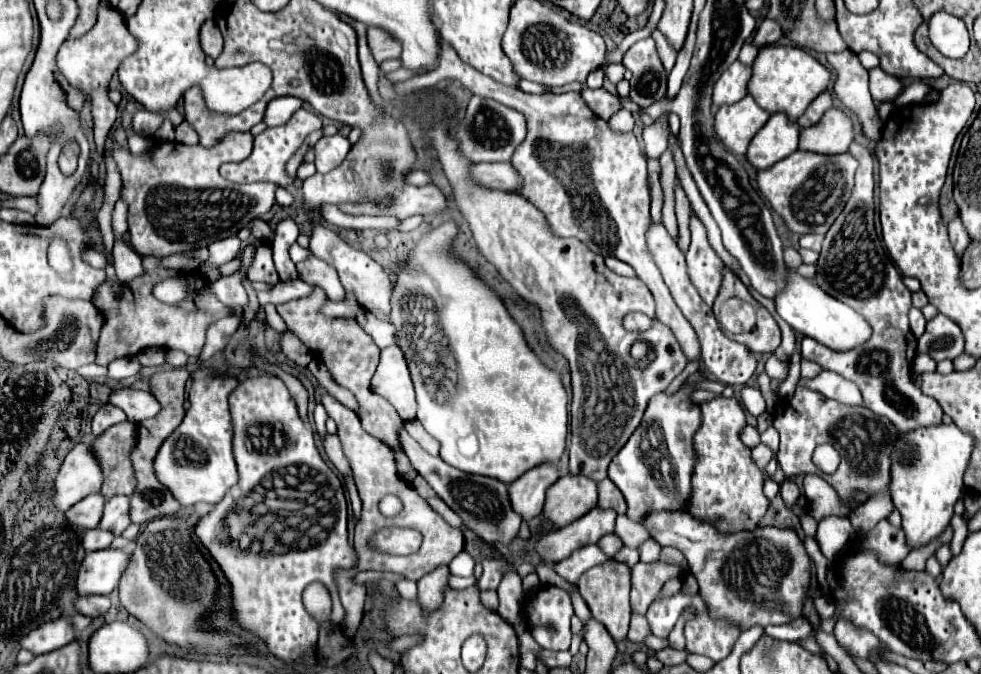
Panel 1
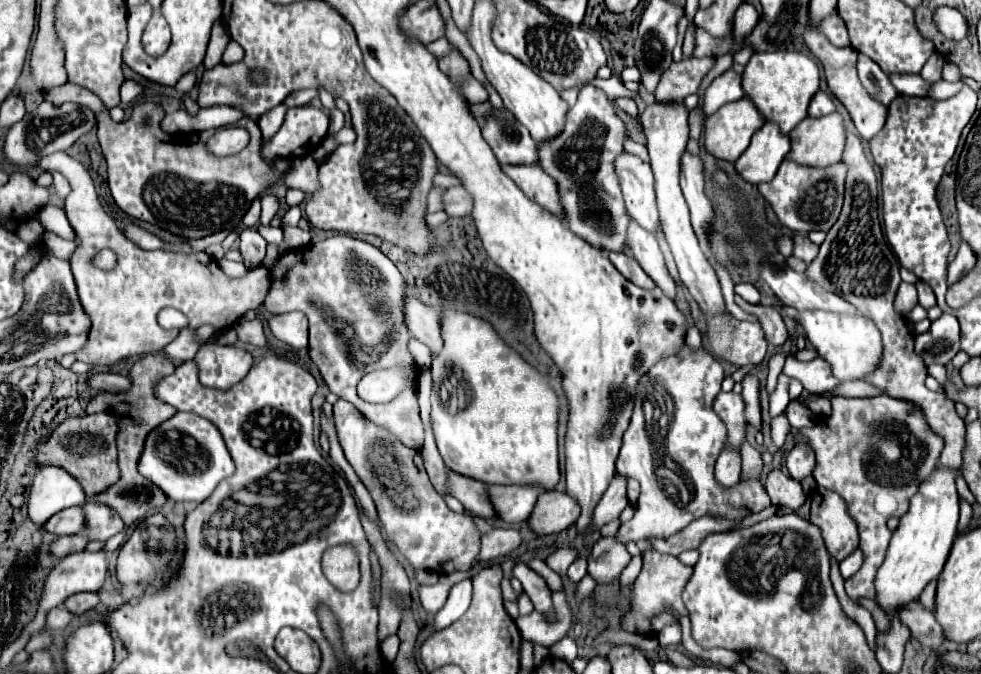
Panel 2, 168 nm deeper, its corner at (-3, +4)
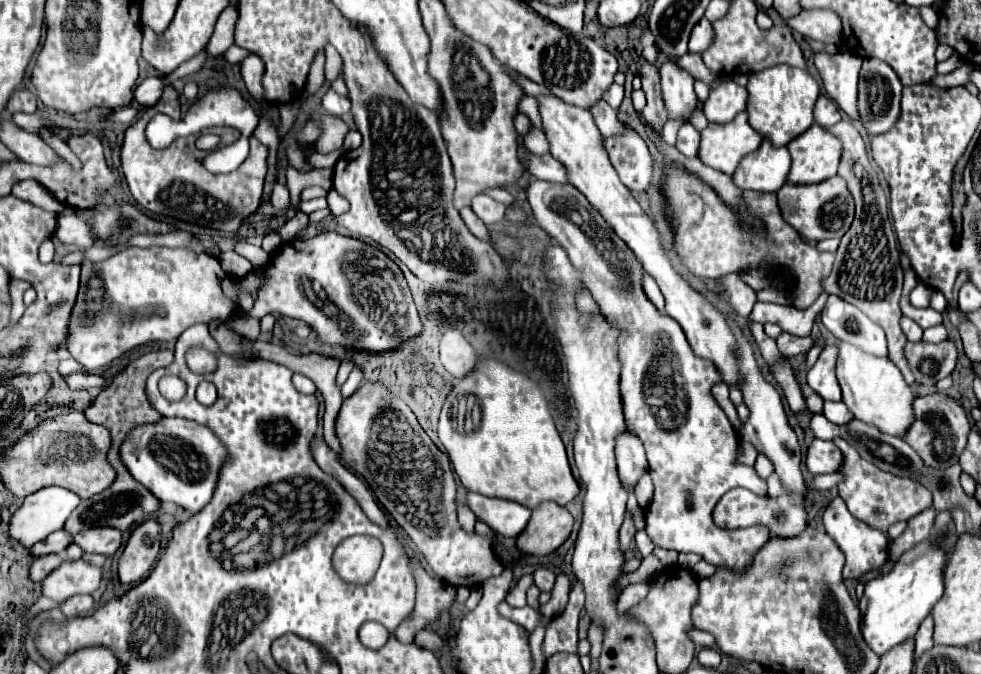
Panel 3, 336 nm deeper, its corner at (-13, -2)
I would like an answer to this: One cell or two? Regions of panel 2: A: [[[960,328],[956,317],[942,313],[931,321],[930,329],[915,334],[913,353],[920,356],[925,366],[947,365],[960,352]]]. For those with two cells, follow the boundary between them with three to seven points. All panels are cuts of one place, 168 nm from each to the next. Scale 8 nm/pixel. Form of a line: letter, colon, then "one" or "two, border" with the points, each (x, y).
A: one

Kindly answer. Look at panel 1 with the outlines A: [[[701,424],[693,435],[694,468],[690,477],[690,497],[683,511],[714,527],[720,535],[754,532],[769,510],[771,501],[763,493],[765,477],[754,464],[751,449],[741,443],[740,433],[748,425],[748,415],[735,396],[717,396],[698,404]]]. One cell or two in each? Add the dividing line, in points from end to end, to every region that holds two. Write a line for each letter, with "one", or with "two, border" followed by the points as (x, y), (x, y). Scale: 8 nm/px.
A: one

